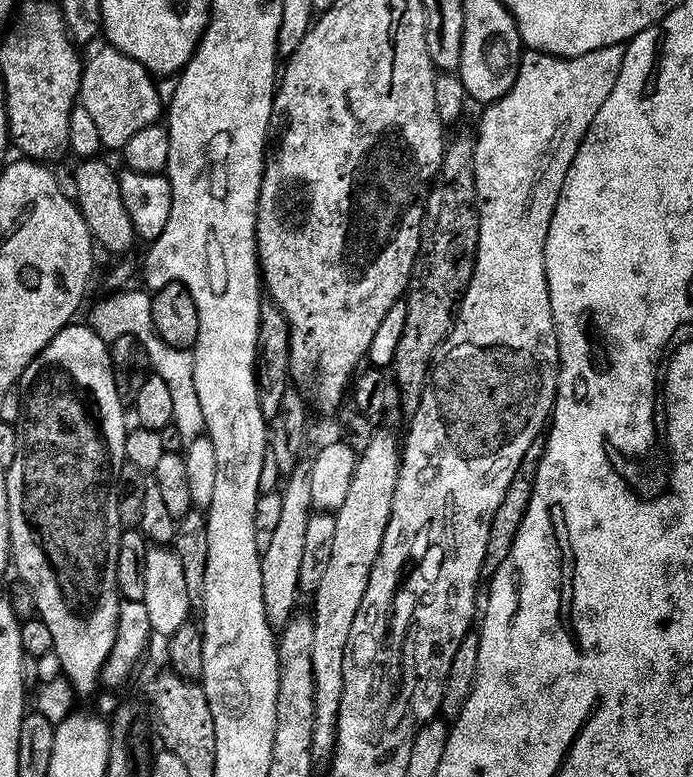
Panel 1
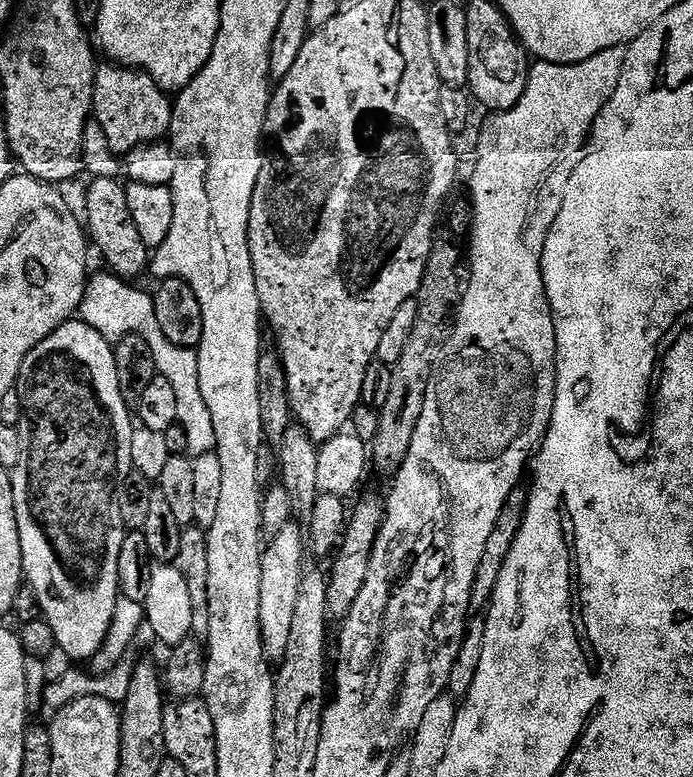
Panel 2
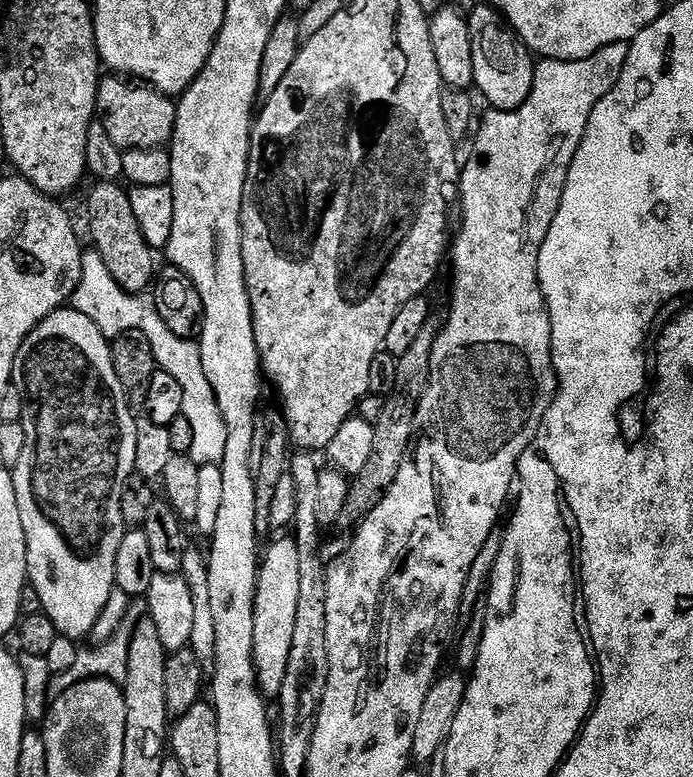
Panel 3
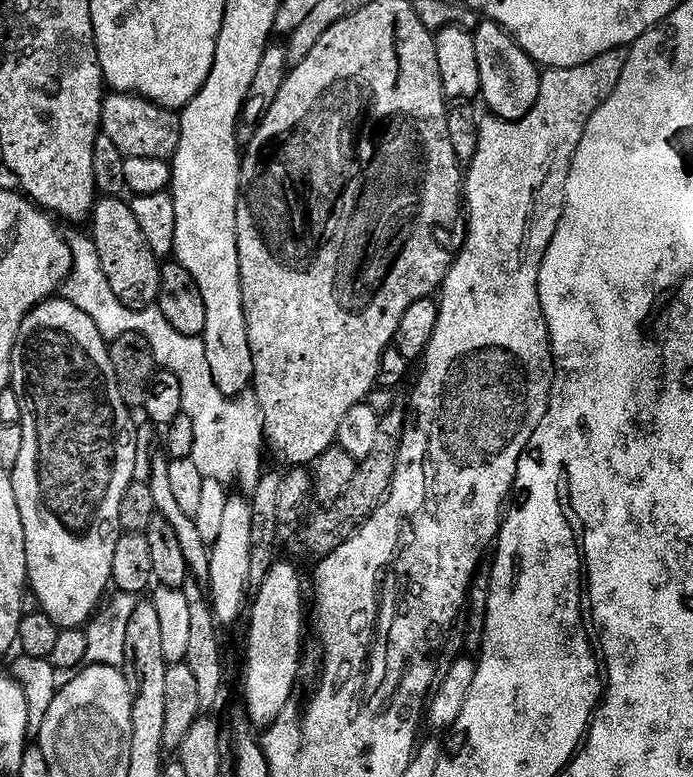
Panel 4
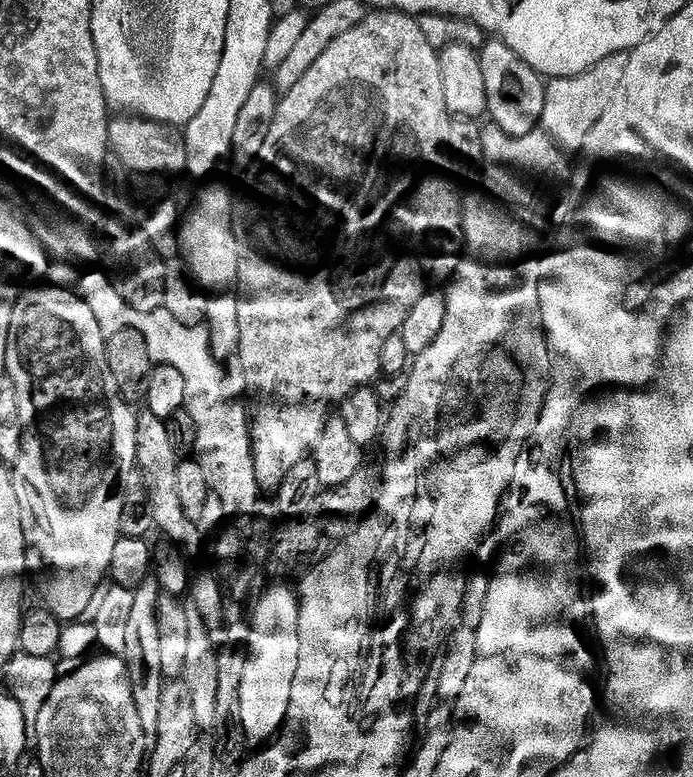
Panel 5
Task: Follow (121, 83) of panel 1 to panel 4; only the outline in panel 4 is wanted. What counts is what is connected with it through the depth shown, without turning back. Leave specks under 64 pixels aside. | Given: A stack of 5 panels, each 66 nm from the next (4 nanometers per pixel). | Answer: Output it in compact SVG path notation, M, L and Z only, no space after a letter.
M112 92L105 95L100 119L102 134L118 146L125 158L158 158L171 161L180 141L180 118L173 109L163 108L141 96L127 92Z

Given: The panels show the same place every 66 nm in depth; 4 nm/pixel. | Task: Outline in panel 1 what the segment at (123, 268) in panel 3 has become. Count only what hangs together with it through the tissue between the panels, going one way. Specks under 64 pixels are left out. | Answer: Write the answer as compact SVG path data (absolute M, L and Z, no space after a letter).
M104 158L86 160L79 166L81 168L76 172L74 199L86 218L88 229L92 231L93 241L103 251L105 248L106 251L113 252L116 258L127 257L127 252L138 244L138 237L134 222L130 218L130 210L126 210L126 202L122 202L122 186L117 169L112 169Z

